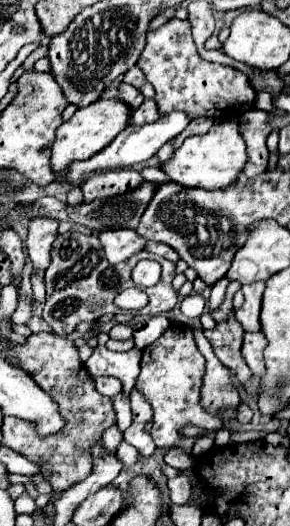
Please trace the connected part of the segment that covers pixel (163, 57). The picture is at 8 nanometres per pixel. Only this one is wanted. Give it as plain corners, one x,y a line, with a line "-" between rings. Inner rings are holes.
170,19
156,31
146,33
144,51
136,63
148,81
152,83
156,95
156,103
160,115
168,115
174,111
186,113
190,119
196,117
212,117
212,119
238,119
242,113
254,107
256,91
244,71
236,67
210,63
202,59
196,51
190,23
182,19

